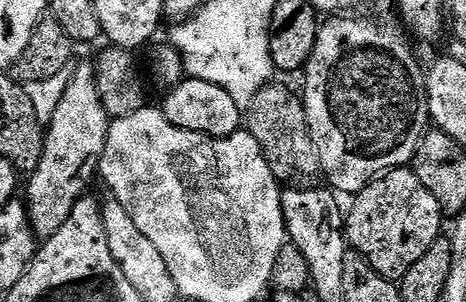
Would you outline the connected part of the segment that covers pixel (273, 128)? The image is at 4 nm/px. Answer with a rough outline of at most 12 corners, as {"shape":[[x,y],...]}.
{"shape":[[270,82],[247,112],[278,181],[318,175],[302,97]]}

